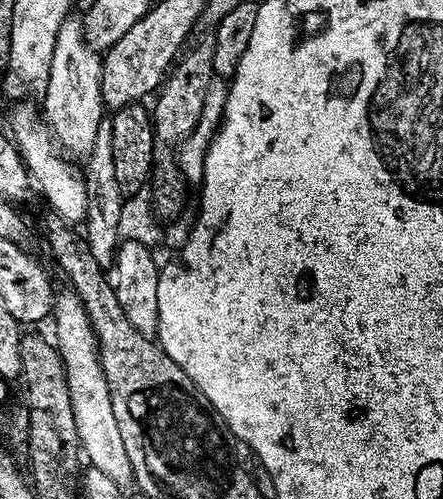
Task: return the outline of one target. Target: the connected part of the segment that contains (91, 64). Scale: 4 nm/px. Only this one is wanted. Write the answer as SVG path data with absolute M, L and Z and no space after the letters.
M68 17L60 25L60 33L56 33L52 69L45 96L40 103L40 111L50 134L54 136L55 144L67 156L79 159L78 161L85 160L92 153L96 129L100 129L100 121L104 117L102 80L103 56L86 44L83 20Z

